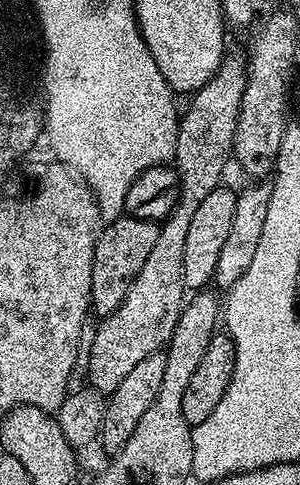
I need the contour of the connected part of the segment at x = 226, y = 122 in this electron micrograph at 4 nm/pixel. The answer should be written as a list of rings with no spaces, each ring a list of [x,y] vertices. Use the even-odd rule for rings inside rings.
[[[225,54],[220,68],[212,74],[212,79],[206,81],[202,89],[198,89],[188,99],[188,108],[179,116],[180,124],[176,134],[176,158],[174,170],[178,176],[178,190],[176,203],[172,206],[172,212],[159,224],[160,232],[154,249],[150,249],[146,256],[146,265],[142,265],[142,273],[130,285],[122,305],[114,309],[114,313],[103,316],[96,324],[94,333],[94,345],[90,350],[90,365],[86,374],[87,386],[93,391],[99,391],[101,395],[108,397],[114,389],[118,389],[120,382],[129,375],[140,362],[150,357],[150,353],[167,348],[172,339],[174,329],[180,320],[180,313],[184,310],[186,302],[186,288],[184,285],[184,270],[182,269],[182,257],[186,254],[186,232],[190,230],[190,221],[198,205],[213,189],[221,186],[224,175],[224,166],[233,158],[232,146],[234,145],[234,133],[238,113],[242,105],[242,93],[248,80],[248,60],[243,54]]]

